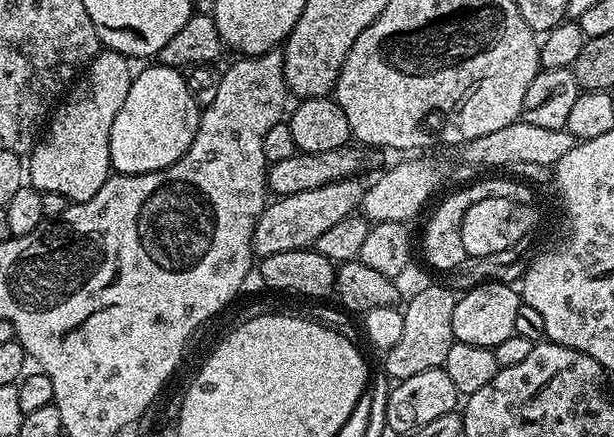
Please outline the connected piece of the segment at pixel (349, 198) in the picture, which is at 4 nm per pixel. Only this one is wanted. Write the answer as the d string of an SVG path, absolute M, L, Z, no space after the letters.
M358 177L341 179L335 183L320 185L320 189L283 195L267 202L262 216L254 226L252 245L255 256L265 257L272 253L288 253L309 248L320 237L320 233L332 229L332 225L344 221L344 217L359 210L364 190L364 183L360 180Z

